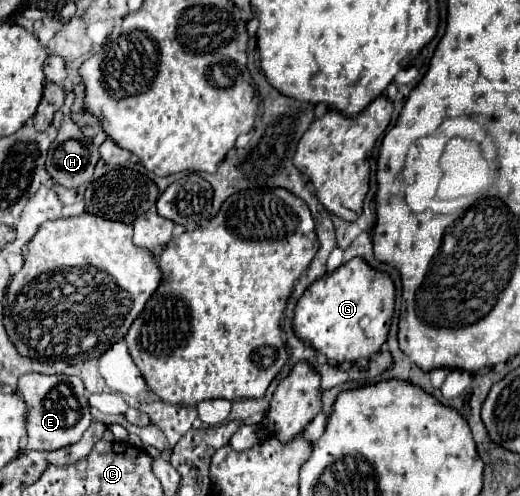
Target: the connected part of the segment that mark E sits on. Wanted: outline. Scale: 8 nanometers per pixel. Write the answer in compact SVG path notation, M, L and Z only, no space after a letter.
M25 374L19 378L19 390L27 404L27 442L25 452L51 452L75 444L91 424L89 402L83 382L77 376L45 376Z

